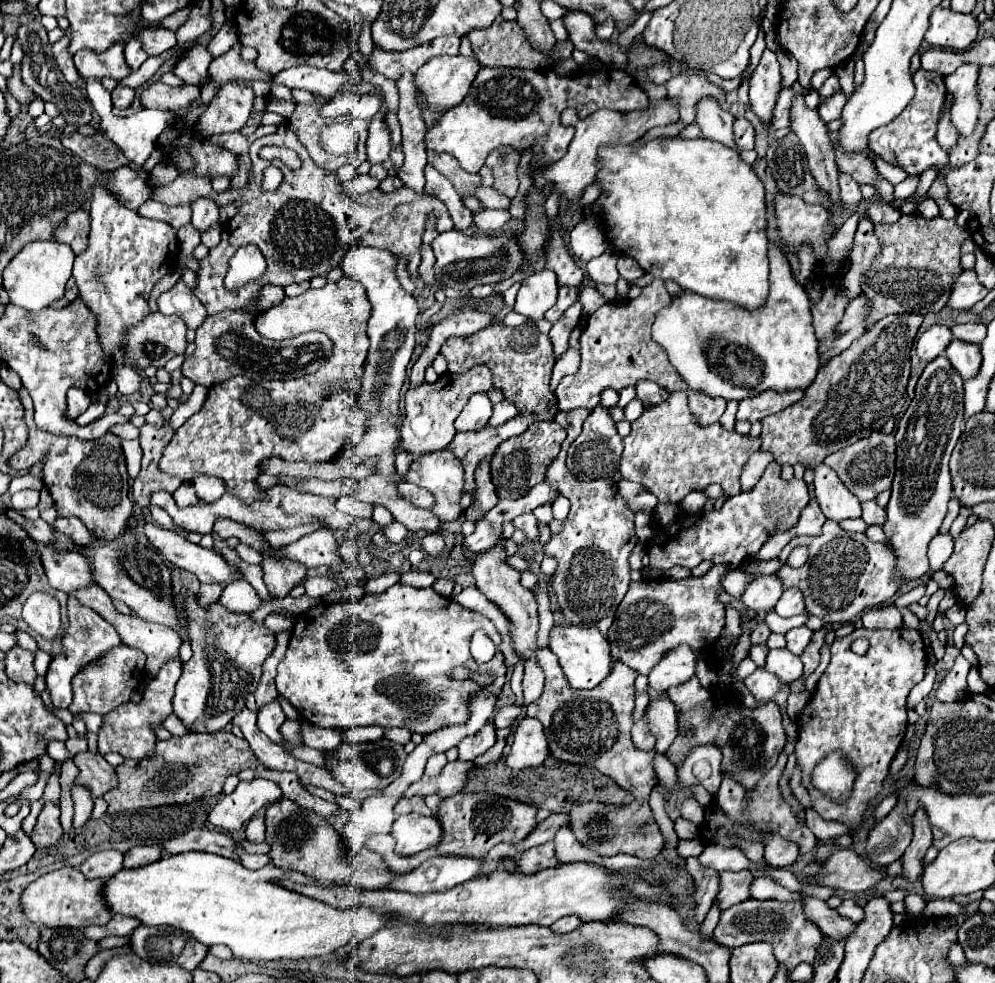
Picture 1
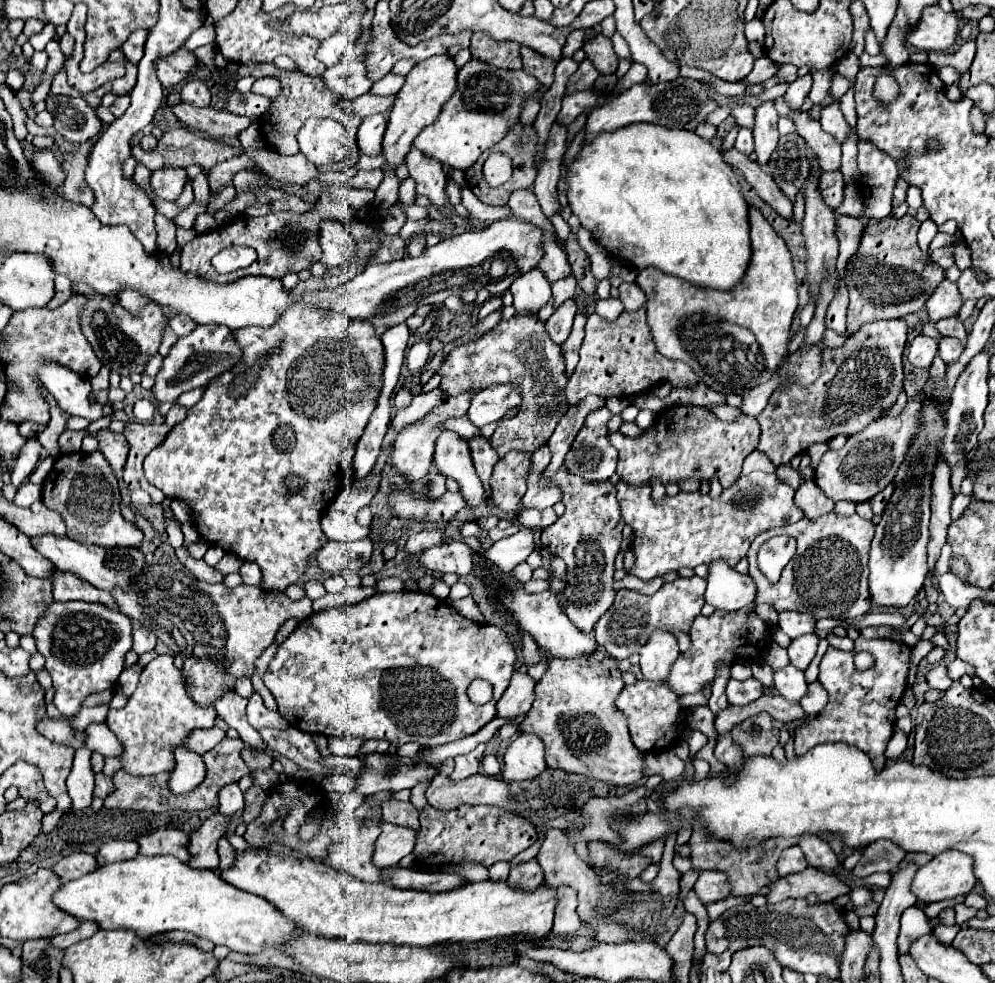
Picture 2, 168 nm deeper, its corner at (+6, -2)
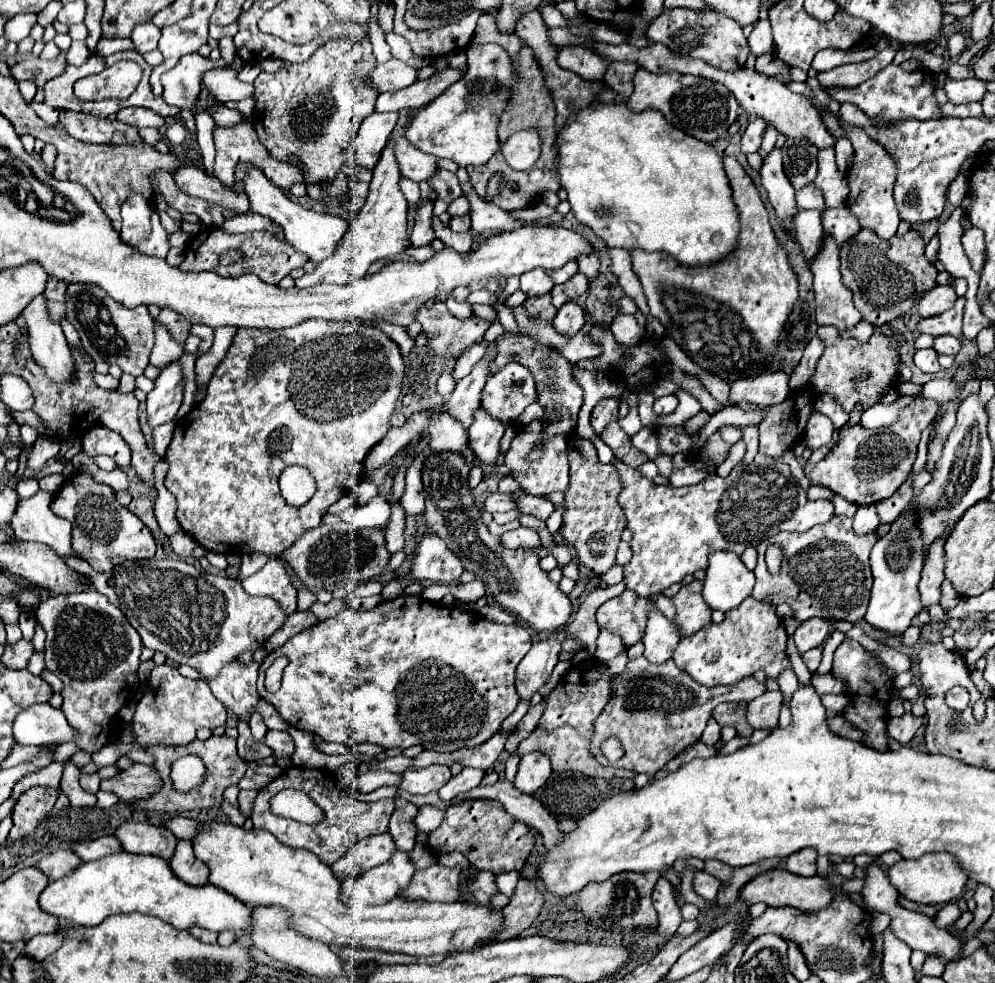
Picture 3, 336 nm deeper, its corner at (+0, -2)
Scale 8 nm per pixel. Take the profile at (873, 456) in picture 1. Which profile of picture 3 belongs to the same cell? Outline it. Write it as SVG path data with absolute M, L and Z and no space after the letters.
M915 398L907 408L901 410L899 420L889 428L865 430L859 424L845 428L839 444L817 464L805 464L805 474L811 484L825 486L845 500L861 506L875 504L889 498L907 478L917 458L917 446L921 432L931 424L937 414L937 404L931 398Z

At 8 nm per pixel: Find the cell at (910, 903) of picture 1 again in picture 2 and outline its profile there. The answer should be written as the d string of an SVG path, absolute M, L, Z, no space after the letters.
M957 896L952 900L944 900L941 902L932 903L926 906L923 910L925 915L928 918L936 917L942 910L946 908L953 908L958 903L962 903L964 901L965 896Z

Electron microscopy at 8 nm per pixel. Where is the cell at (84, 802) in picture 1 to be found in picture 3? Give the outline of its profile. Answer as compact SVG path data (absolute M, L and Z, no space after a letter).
M95 772L95 774L81 774L81 778L79 778L79 784L81 784L81 788L85 790L85 792L89 792L89 794L97 794L99 792L99 782L101 782L101 778L99 778L99 774Z

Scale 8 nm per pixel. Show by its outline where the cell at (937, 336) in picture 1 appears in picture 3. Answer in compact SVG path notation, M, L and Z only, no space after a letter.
M935 348L917 350L917 352L915 352L915 366L917 366L921 372L927 372L927 374L939 372L941 366L939 366L939 362L937 362L937 352L935 352Z

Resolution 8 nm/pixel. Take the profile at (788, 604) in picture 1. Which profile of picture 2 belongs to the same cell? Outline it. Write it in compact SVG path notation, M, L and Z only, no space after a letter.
M781 612L779 628L791 640L795 640L797 636L803 636L803 634L813 634L815 632L815 616L807 614L807 612Z

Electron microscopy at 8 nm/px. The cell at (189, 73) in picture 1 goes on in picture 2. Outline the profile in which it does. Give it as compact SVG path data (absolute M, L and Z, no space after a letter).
M189 80L181 88L181 102L197 104L197 106L209 106L211 94L203 80Z

